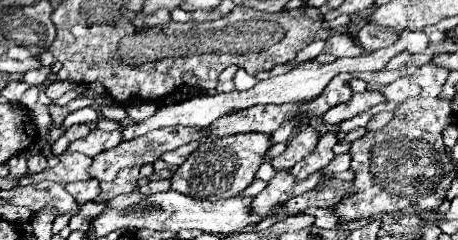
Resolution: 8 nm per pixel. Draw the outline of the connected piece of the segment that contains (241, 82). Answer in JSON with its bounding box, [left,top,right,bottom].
[234,69,258,91]

